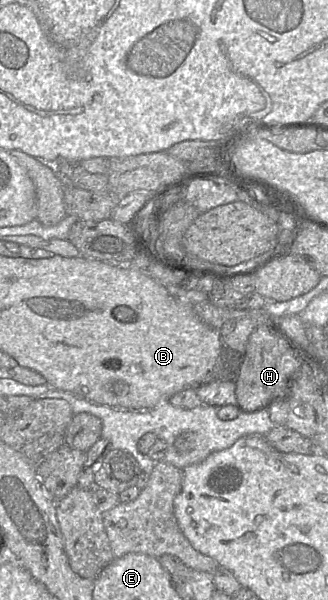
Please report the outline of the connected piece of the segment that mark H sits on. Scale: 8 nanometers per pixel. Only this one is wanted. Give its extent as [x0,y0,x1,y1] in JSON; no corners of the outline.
[237,325,303,412]

